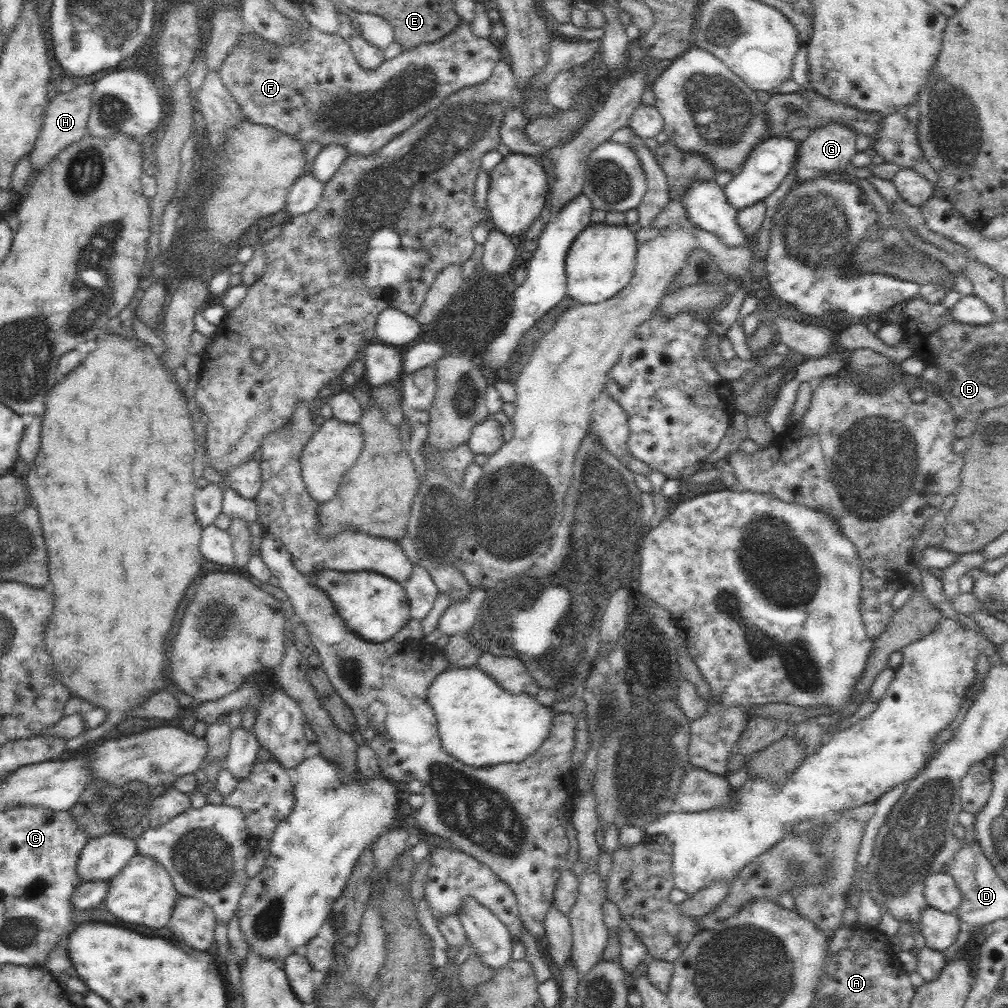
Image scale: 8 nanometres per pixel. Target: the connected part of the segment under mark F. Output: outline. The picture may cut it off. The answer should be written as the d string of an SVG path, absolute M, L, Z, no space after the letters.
M460 19L458 26L452 32L442 37L442 39L432 41L431 43L420 43L412 49L401 51L396 57L382 61L382 64L376 69L364 69L354 58L354 53L351 50L349 41L340 37L338 33L328 34L322 32L314 27L310 21L296 21L296 24L298 24L298 28L302 28L300 39L293 40L292 44L277 44L278 55L276 56L258 53L254 47L248 47L248 49L246 49L246 47L240 47L240 43L234 45L220 67L220 76L226 88L228 88L228 92L233 94L234 100L240 105L240 108L244 111L245 118L248 118L248 120L257 125L268 125L278 131L285 132L286 135L290 135L292 138L298 138L298 140L304 142L305 145L310 144L310 142L319 142L322 147L330 146L330 144L342 144L342 146L348 150L348 158L350 158L351 154L366 156L367 154L379 151L380 148L386 146L394 137L400 135L408 128L411 128L414 124L417 124L422 117L431 113L436 107L439 107L440 103L448 98L448 96L452 95L452 93L456 93L469 86L486 82L486 80L491 78L492 71L496 68L496 63L500 62L500 58L503 58L503 51L500 48L493 47L491 38L478 37L478 35L474 34L474 31L472 31L471 22L462 21Z

